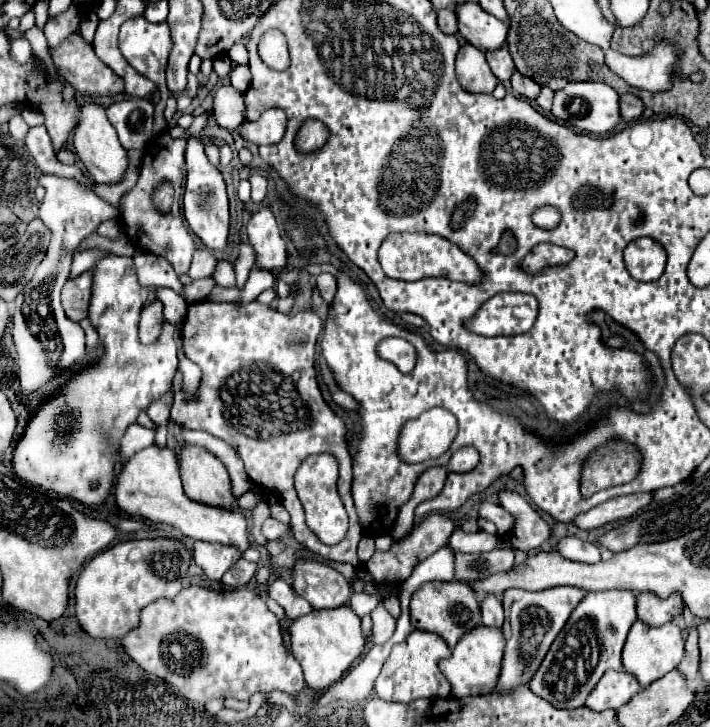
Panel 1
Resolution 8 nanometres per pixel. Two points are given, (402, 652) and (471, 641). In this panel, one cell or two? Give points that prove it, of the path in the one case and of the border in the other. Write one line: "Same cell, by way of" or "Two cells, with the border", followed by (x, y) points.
Two cells, with the border (450, 648), (450, 657), (438, 660), (438, 666), (451, 684), (451, 694)

